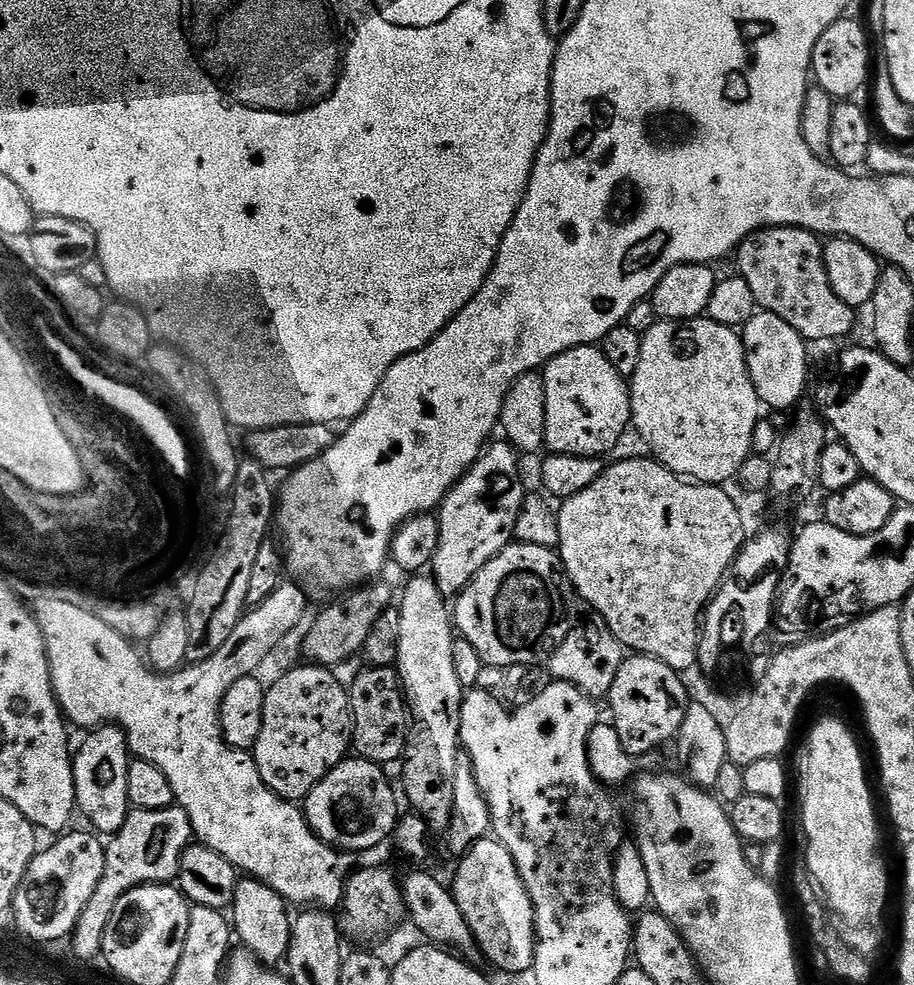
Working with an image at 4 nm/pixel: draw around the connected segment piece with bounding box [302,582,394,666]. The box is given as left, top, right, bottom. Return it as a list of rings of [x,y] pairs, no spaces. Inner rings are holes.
[[[369,582],[355,590],[349,591],[345,600],[332,604],[307,629],[302,649],[305,657],[309,656],[316,666],[337,666],[353,659],[363,649],[366,638],[370,638],[370,630],[374,630],[374,622],[390,607],[393,607],[392,588],[381,582]]]

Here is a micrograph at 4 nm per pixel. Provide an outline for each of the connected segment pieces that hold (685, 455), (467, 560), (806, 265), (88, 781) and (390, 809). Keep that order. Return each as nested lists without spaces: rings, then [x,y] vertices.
[[[707,318],[698,320],[660,320],[650,331],[643,333],[642,355],[638,357],[638,370],[630,378],[630,391],[632,394],[632,423],[638,435],[644,439],[644,444],[649,448],[651,455],[662,466],[666,466],[674,475],[687,478],[698,484],[727,485],[727,480],[737,475],[746,462],[748,456],[753,455],[752,439],[754,438],[754,426],[762,419],[762,405],[758,394],[754,390],[754,382],[750,382],[750,374],[746,366],[746,354],[744,353],[744,341],[741,333],[734,328],[727,328],[718,322]]]
[[[492,442],[480,453],[466,475],[450,491],[438,509],[440,537],[430,565],[430,575],[446,598],[455,598],[502,549],[513,543],[526,491],[520,477],[520,460],[507,442]]]
[[[762,228],[758,232],[751,232],[740,243],[734,253],[734,261],[738,267],[738,274],[754,293],[757,305],[763,311],[770,314],[778,314],[782,322],[790,322],[794,330],[806,342],[812,340],[840,340],[852,332],[856,324],[857,309],[851,308],[834,290],[828,281],[826,266],[824,265],[824,244],[821,237],[814,232],[808,232],[804,228]]]
[[[101,725],[93,729],[73,757],[77,809],[86,815],[97,833],[113,836],[125,824],[131,809],[127,793],[127,775],[131,763],[128,740],[119,725]]]
[[[346,758],[306,797],[302,811],[317,838],[345,853],[368,852],[388,835],[395,833],[402,809],[396,805],[396,792],[379,764]]]

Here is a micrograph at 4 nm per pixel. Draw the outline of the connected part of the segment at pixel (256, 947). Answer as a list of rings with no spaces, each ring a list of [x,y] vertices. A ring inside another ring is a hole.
[[[240,878],[236,881],[234,902],[230,909],[230,920],[234,925],[235,935],[245,949],[266,965],[276,966],[288,955],[288,947],[291,944],[291,932],[293,917],[288,916],[290,905],[288,901],[278,894],[266,882],[251,878]]]

